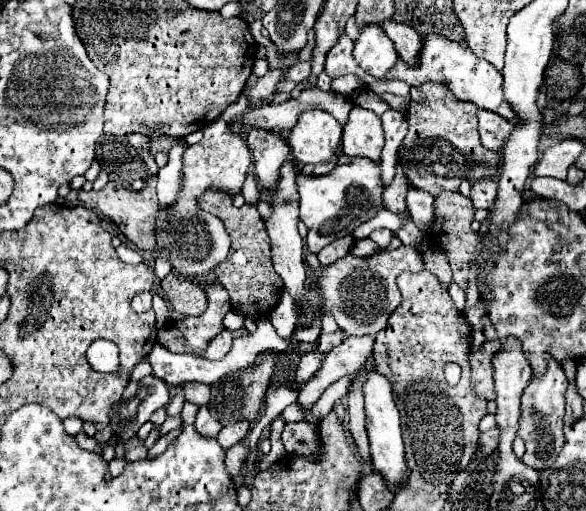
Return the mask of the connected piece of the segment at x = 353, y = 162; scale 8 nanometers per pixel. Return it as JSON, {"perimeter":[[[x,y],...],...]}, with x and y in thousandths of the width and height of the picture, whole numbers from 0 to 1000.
{"perimeter":[[[582,303],[572,319],[572,331],[555,346],[520,346],[510,339],[510,409],[514,432],[524,440],[527,460],[520,464],[524,491],[544,495],[551,483],[596,460],[616,436],[637,429],[647,409],[654,409],[654,354],[650,354],[650,327],[626,307],[592,307]]]}

